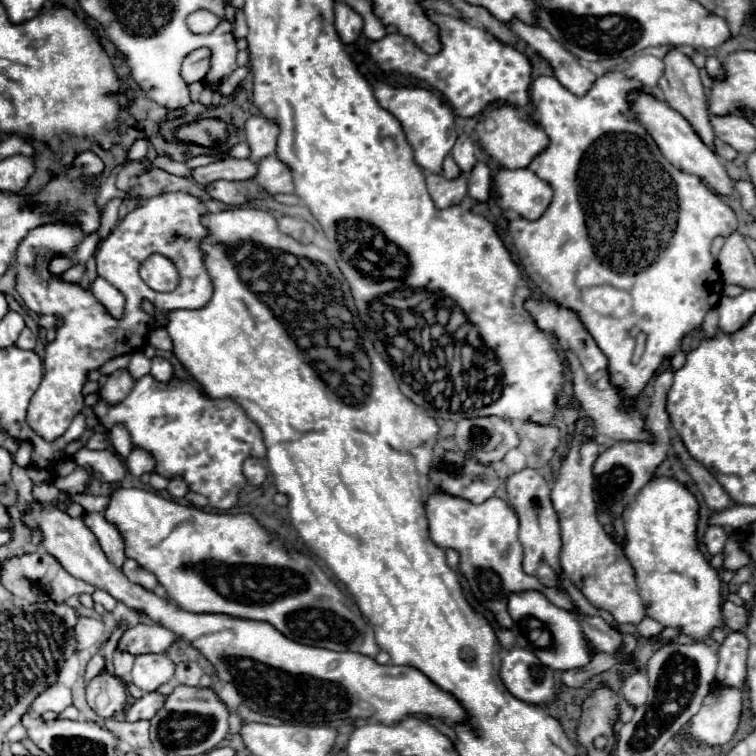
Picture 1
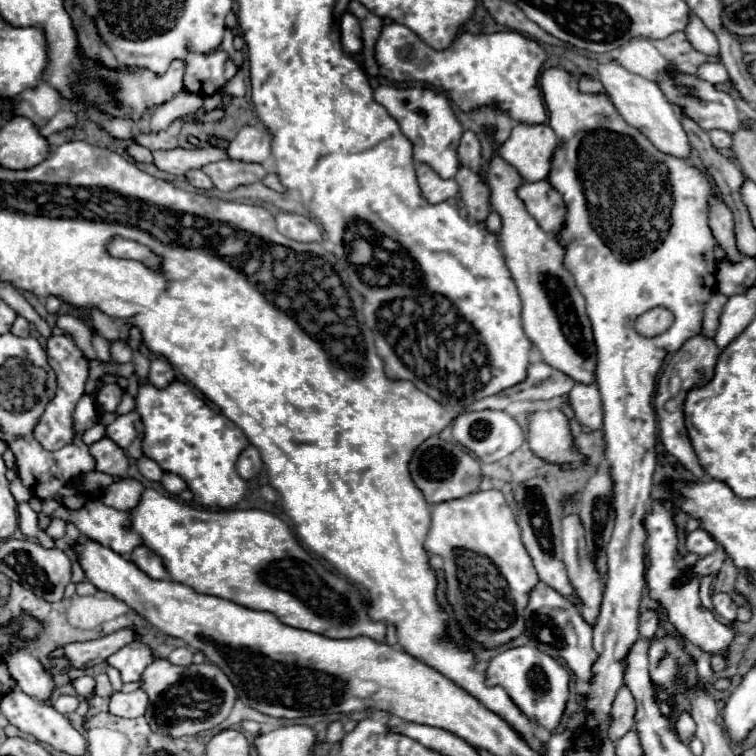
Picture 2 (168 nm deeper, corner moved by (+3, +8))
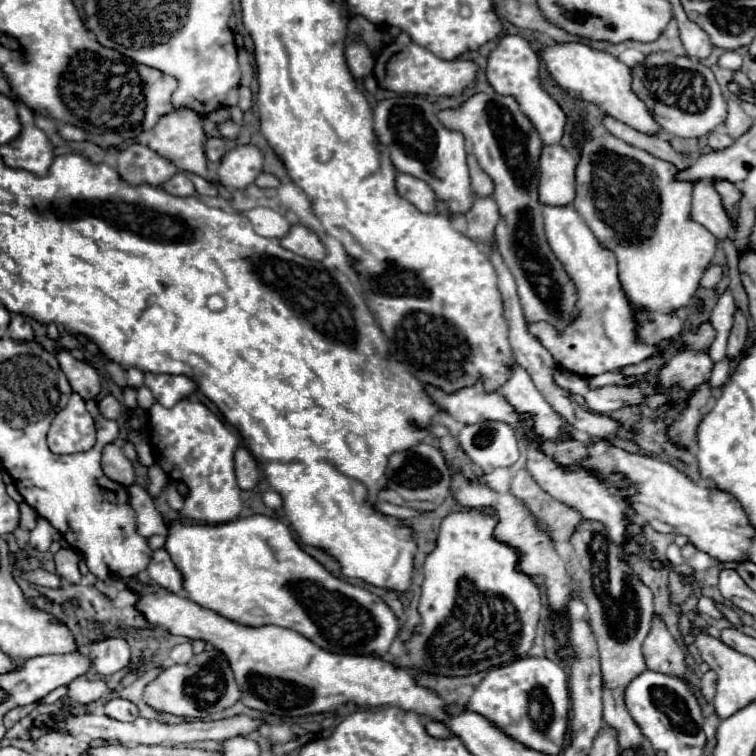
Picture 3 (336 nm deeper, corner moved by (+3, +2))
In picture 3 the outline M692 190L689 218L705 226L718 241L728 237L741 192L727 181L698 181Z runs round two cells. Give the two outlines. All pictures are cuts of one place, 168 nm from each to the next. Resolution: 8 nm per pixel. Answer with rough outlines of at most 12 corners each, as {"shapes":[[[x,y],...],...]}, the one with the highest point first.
{"shapes":[[[713,181],[695,182],[689,218],[718,241],[730,218]],[[713,181],[731,223],[741,192],[727,181]]]}

